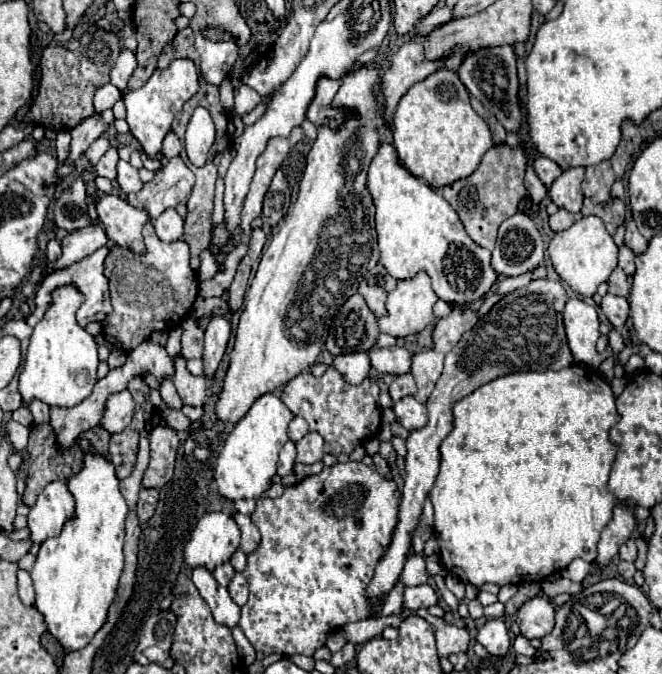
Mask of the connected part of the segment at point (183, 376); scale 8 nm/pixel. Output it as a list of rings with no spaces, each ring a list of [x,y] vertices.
[[[176,355],[174,359],[174,385],[178,389],[180,399],[186,405],[192,407],[202,407],[204,397],[206,397],[206,387],[204,387],[204,377],[194,377],[186,369],[186,359],[182,355]]]

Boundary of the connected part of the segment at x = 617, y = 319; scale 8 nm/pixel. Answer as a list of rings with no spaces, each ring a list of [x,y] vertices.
[[[606,295],[602,299],[602,311],[604,315],[610,319],[612,327],[624,327],[626,321],[628,321],[628,301],[624,297],[618,297],[618,295]]]

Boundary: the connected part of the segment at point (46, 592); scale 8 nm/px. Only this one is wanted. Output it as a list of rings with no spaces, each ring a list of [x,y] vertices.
[[[80,439],[80,451],[84,467],[68,479],[68,491],[74,497],[74,517],[66,521],[58,537],[46,539],[40,545],[34,569],[30,571],[36,589],[34,605],[46,617],[48,631],[66,651],[86,647],[106,621],[124,567],[122,545],[124,519],[128,515],[114,463],[104,455],[92,453],[88,439]]]

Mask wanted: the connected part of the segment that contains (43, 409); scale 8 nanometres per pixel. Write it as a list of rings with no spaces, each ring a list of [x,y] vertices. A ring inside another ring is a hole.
[[[36,399],[36,401],[32,401],[28,407],[30,407],[32,415],[34,415],[34,425],[36,425],[36,427],[48,421],[48,413],[50,413],[50,407],[48,407],[46,403],[42,403],[42,401],[38,401],[38,399]]]

